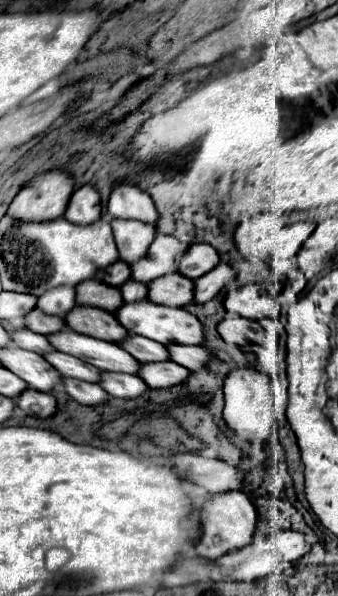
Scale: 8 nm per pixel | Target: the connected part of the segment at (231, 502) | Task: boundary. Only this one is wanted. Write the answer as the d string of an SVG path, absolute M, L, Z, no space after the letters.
M229 491L207 501L207 505L201 509L201 525L203 525L203 537L195 545L195 553L207 561L217 561L225 553L247 547L251 543L257 525L257 511L245 493Z

